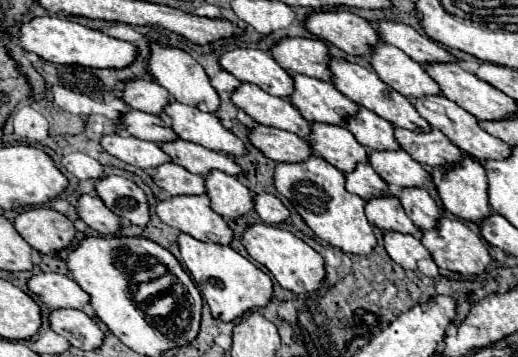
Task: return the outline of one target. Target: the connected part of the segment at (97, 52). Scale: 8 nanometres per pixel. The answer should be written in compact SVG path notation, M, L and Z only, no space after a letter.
M53 16L33 18L27 24L23 24L19 30L19 46L25 52L33 52L43 60L55 64L81 64L89 68L123 68L131 64L131 60L135 60L137 52L137 48L129 42L105 36L99 30L91 30L77 22L69 22L67 18L53 18Z

